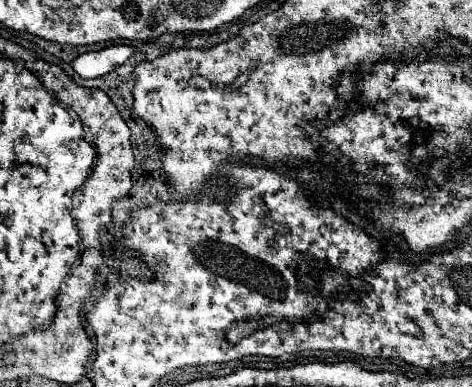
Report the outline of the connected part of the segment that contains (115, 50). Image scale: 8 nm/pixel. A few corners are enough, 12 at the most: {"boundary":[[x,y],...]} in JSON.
{"boundary":[[129,45],[79,55],[71,65],[79,77],[95,79],[123,65]]}

